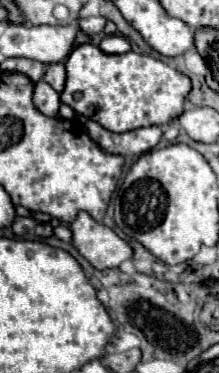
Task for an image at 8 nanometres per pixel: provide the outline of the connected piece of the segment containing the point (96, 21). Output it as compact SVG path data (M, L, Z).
M90 16L79 21L79 27L87 35L93 35L103 31L106 24L104 16Z

